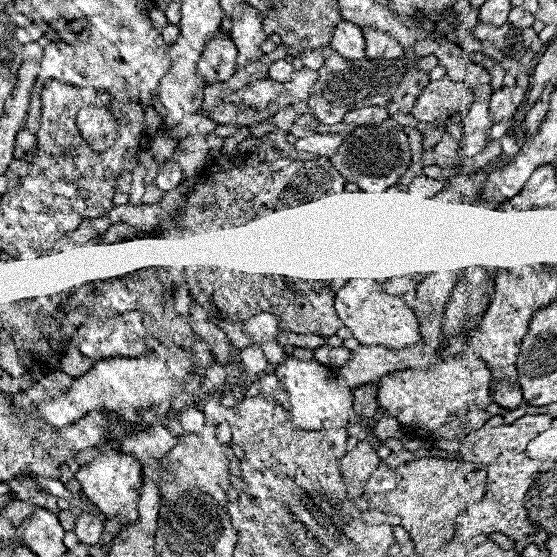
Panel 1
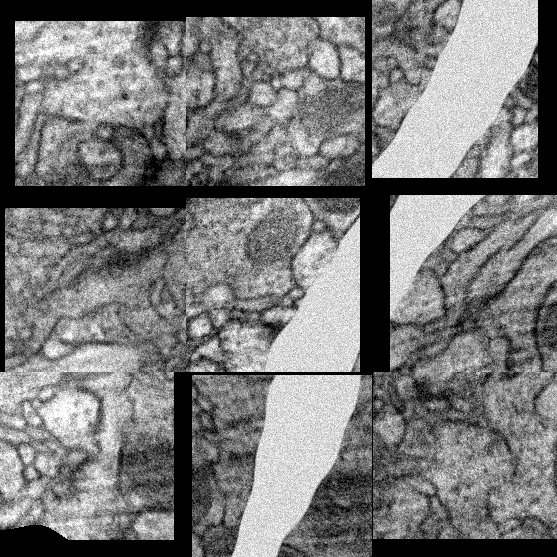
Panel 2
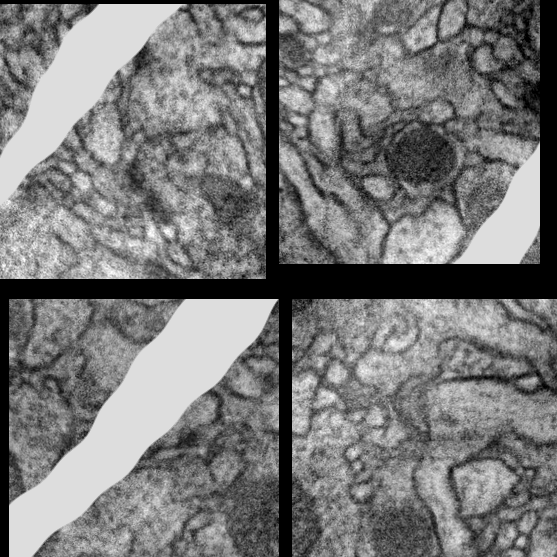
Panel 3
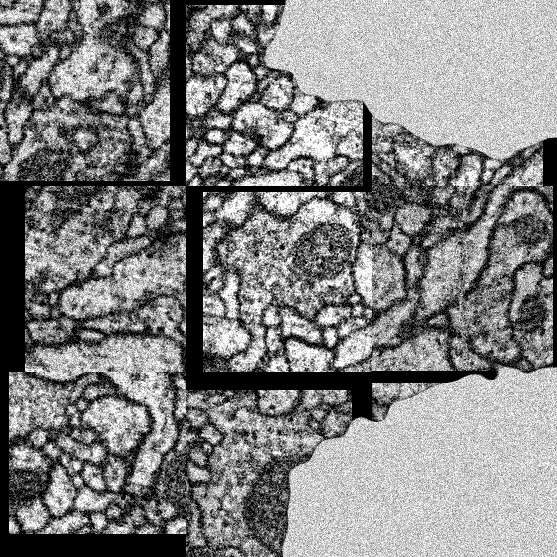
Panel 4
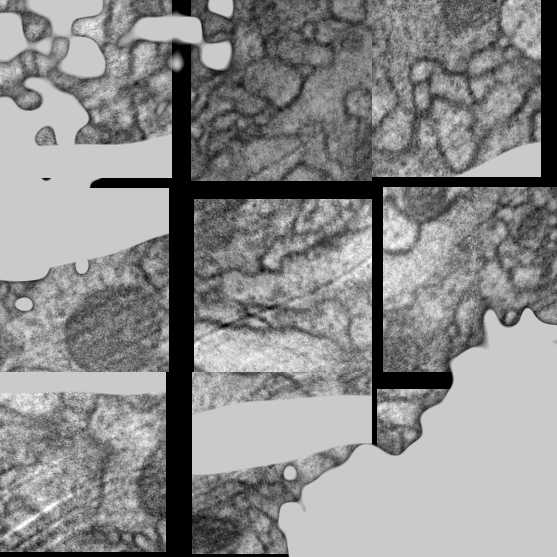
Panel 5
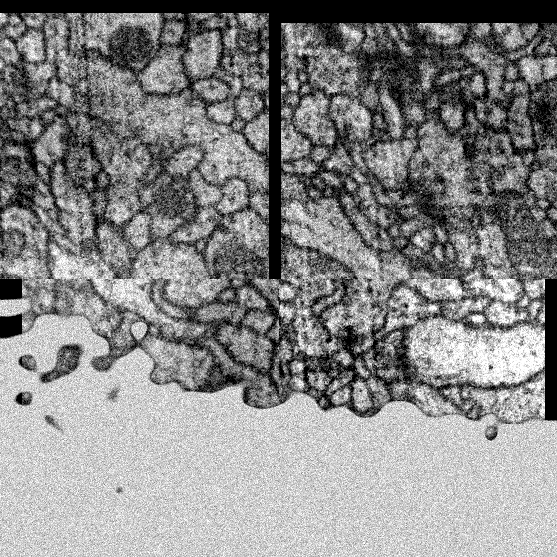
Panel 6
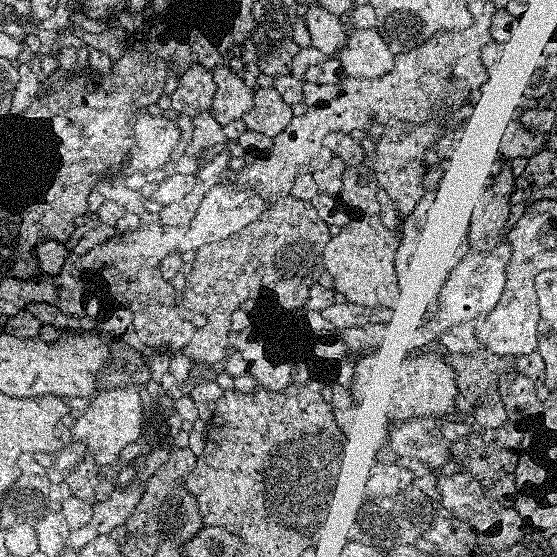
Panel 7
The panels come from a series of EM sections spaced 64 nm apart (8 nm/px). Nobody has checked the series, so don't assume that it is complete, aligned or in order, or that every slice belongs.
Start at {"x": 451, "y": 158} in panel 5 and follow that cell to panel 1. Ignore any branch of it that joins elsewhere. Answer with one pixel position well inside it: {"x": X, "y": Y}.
{"x": 320, "y": 398}

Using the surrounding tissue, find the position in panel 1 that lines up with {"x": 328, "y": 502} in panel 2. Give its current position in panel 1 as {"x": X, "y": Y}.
{"x": 291, "y": 518}

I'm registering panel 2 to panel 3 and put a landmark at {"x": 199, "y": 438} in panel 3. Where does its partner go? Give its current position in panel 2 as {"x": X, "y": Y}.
{"x": 411, "y": 390}

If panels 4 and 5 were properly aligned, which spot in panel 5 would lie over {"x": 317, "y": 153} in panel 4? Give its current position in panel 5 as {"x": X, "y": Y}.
{"x": 327, "y": 112}

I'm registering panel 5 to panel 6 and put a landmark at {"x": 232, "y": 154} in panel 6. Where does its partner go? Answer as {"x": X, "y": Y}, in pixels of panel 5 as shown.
{"x": 315, "y": 104}

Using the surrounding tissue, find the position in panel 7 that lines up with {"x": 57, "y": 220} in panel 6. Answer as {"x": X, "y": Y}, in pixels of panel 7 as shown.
{"x": 505, "y": 213}

